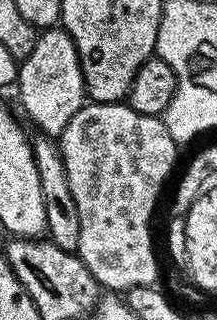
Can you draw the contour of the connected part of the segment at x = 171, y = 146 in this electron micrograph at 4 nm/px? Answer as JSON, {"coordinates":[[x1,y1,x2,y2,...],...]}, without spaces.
{"coordinates":[[88,102,65,125,57,137,59,155,65,165,65,177,69,177,69,193,77,201,77,213,81,217,81,241,78,256,93,273,100,288,111,293,126,293,134,287,150,287,159,275,159,263,151,248,151,214,159,199,163,182,175,167,177,145,169,129,157,115,137,113,122,103]]}

